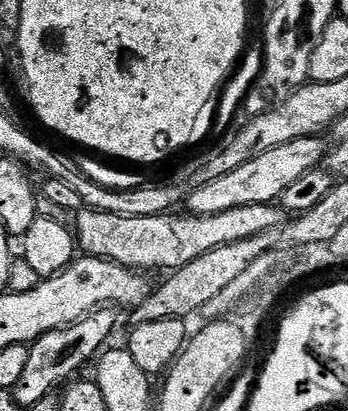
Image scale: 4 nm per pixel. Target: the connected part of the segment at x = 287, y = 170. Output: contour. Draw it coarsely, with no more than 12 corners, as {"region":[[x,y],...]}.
{"region":[[307,136],[193,187],[187,211],[223,214],[277,203],[325,159]]}

